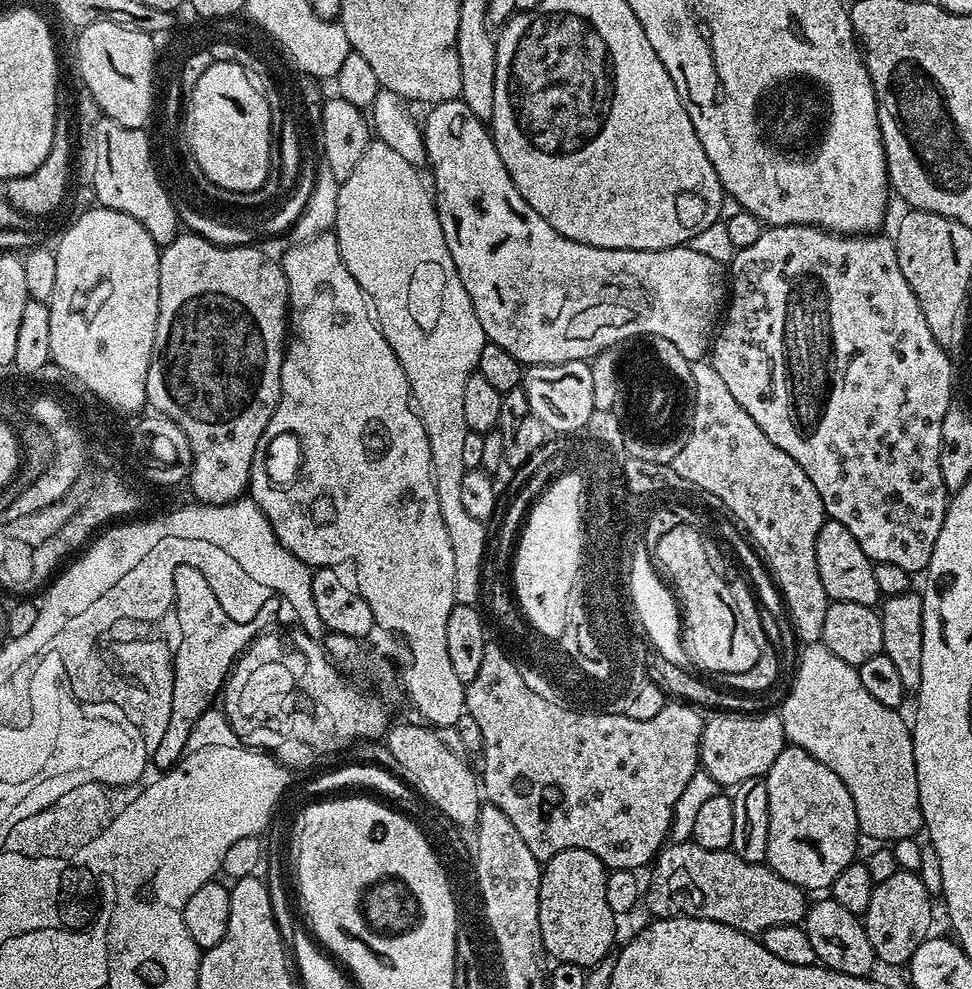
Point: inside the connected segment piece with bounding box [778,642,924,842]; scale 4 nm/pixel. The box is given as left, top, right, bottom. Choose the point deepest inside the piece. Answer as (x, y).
(828, 713)

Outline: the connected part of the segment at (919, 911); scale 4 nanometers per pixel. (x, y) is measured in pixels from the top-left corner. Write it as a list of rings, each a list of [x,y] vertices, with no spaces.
[[[893,870],[884,881],[873,883],[870,906],[862,914],[866,938],[874,946],[877,961],[883,964],[907,965],[914,950],[928,939],[932,928],[934,897],[922,886],[922,878],[915,871]]]

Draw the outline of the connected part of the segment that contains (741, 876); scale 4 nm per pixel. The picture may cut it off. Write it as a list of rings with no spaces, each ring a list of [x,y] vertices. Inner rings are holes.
[[[672,842],[660,849],[650,865],[648,880],[646,876],[646,904],[656,918],[665,916],[685,916],[722,922],[722,926],[734,926],[734,930],[749,934],[763,934],[774,926],[800,924],[808,913],[810,903],[805,889],[786,882],[767,863],[746,862],[731,850],[706,850],[691,842]]]

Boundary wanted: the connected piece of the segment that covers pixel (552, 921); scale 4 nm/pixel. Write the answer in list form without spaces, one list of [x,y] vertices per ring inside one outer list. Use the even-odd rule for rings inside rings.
[[[577,848],[562,850],[554,854],[554,858],[543,861],[538,890],[538,926],[542,926],[545,953],[553,961],[582,966],[585,970],[590,970],[598,962],[609,959],[613,951],[612,943],[616,940],[618,917],[610,910],[610,902],[606,902],[608,874],[609,869],[605,868],[597,856],[590,854],[590,850],[578,850]]]

